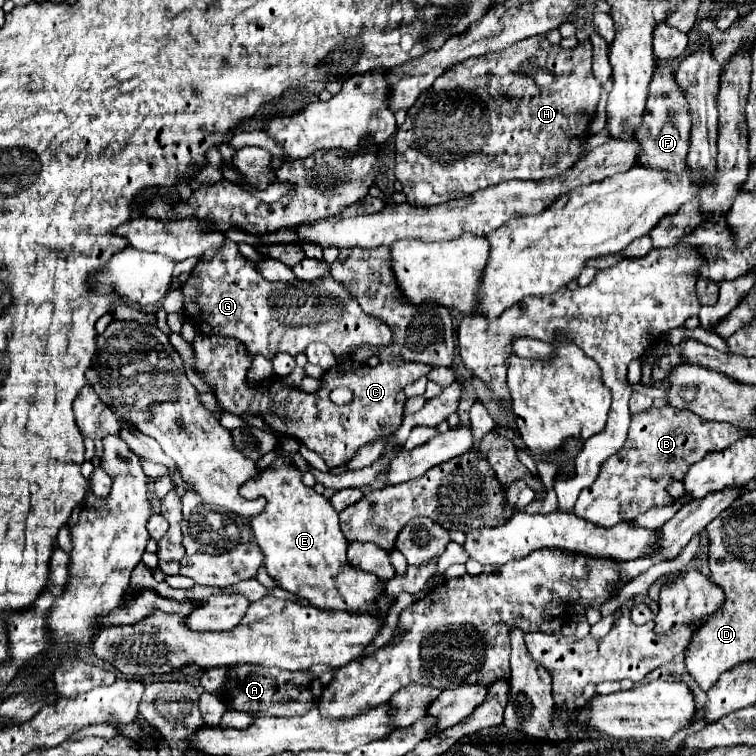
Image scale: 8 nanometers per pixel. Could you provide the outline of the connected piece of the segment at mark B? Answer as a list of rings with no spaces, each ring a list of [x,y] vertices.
[[[646,409],[644,413],[632,415],[628,439],[622,451],[606,459],[600,467],[598,479],[582,489],[574,513],[594,525],[612,527],[618,521],[632,521],[646,513],[654,505],[670,505],[674,497],[666,487],[674,479],[682,479],[686,469],[700,461],[710,451],[722,451],[730,447],[744,433],[734,425],[722,425],[718,421],[706,421],[684,409]]]

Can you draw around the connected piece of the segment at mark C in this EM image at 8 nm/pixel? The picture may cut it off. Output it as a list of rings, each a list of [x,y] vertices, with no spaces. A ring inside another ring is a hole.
[[[198,335],[192,347],[196,353],[196,369],[204,373],[204,381],[216,389],[216,399],[226,411],[232,411],[236,415],[244,411],[252,415],[262,415],[270,427],[300,439],[308,449],[316,451],[328,467],[346,465],[362,445],[390,437],[402,423],[402,413],[406,405],[404,387],[412,385],[418,377],[430,371],[430,367],[424,363],[390,361],[370,367],[358,361],[340,361],[340,365],[334,365],[324,373],[320,389],[310,395],[300,391],[298,387],[280,385],[280,381],[246,385],[250,359],[246,347],[234,337]],[[338,385],[348,385],[348,389],[352,389],[354,393],[352,403],[346,407],[338,407],[330,401],[330,391]]]

